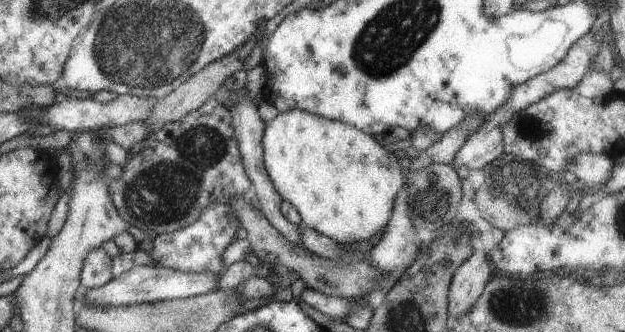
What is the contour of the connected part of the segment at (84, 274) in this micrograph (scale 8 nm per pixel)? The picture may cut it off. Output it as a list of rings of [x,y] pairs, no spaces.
[[[101,247],[89,251],[84,258],[79,275],[79,284],[82,285],[82,289],[97,288],[108,283],[113,278],[110,273],[110,262],[111,258]]]

